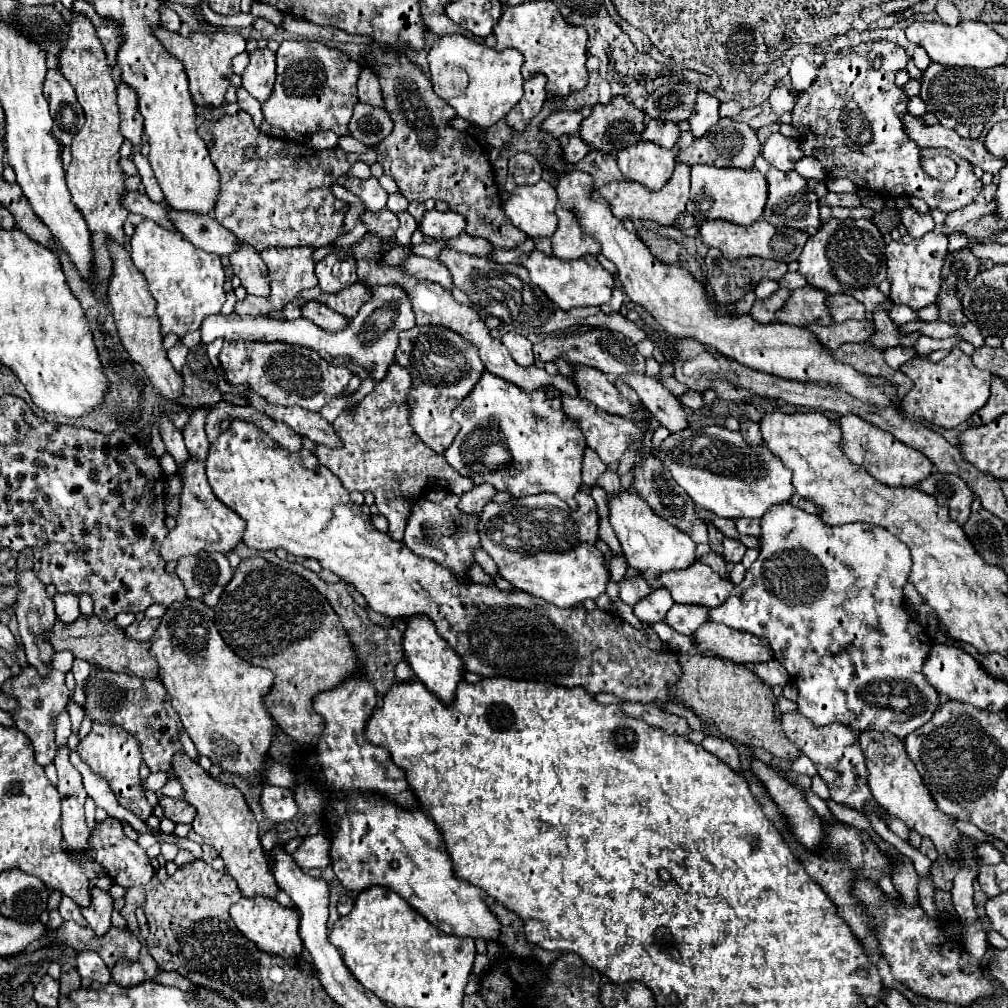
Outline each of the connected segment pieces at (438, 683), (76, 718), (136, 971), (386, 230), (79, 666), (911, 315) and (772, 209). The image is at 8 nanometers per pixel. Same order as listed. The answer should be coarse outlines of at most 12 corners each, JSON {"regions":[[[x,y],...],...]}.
{"regions":[[[427,615],[407,619],[403,651],[441,701],[455,697],[461,657]],[[73,699],[67,701],[71,731],[77,733],[85,717],[83,707]],[[121,959],[111,977],[121,987],[135,987],[145,981],[137,961]],[[363,211],[367,231],[391,239],[399,227],[393,211]],[[75,659],[72,666],[76,685],[81,686],[90,674],[86,661]],[[893,305],[891,319],[897,325],[917,321],[917,313],[907,305]],[[769,167],[765,221],[813,235],[817,195],[795,171]]]}

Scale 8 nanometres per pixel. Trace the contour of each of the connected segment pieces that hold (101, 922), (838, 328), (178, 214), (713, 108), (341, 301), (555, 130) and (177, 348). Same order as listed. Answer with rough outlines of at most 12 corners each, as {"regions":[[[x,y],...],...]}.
{"regions":[[[99,889],[91,891],[91,905],[83,917],[95,935],[111,927],[113,899]],[[845,321],[829,327],[811,325],[809,331],[837,349],[843,343],[871,341],[873,321]],[[169,211],[197,249],[229,255],[235,235],[213,217]],[[697,95],[689,117],[691,133],[701,137],[719,121],[719,99]],[[357,281],[349,289],[327,295],[317,301],[351,319],[373,291]],[[557,111],[545,119],[543,129],[553,137],[577,133],[583,115]],[[179,340],[167,351],[177,371],[185,365],[189,349]]]}

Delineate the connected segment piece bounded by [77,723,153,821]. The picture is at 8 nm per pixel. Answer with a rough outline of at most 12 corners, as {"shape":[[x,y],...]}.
{"shape":[[93,723],[77,753],[119,805],[153,813],[139,779],[133,735]]}

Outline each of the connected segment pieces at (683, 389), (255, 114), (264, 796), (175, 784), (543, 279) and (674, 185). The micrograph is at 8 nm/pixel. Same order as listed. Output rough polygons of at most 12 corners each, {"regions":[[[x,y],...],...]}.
{"regions":[[[659,375],[661,383],[675,395],[687,393],[687,385],[675,377]],[[243,87],[237,89],[238,103],[260,130],[264,116],[261,104]],[[263,785],[261,811],[271,823],[297,813],[291,789]],[[169,777],[161,787],[163,795],[183,797],[181,783]],[[593,255],[519,257],[561,309],[609,303],[613,275]],[[689,165],[661,191],[633,181],[601,187],[619,219],[673,225],[689,201]]]}

